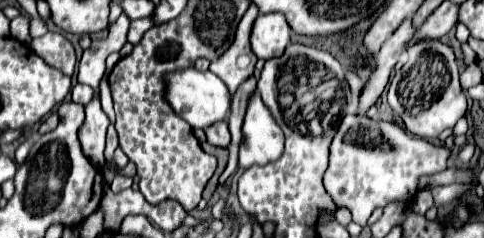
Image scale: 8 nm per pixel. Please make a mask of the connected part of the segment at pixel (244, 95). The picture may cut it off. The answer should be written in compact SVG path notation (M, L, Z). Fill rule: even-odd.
M252 75L250 79L246 79L246 83L242 83L242 87L238 87L238 91L232 97L232 109L230 109L230 117L228 117L228 125L230 125L230 133L232 133L232 143L228 147L230 159L228 159L224 173L220 175L220 183L224 183L238 167L238 147L242 143L242 119L246 115L246 101L250 101L250 95L256 91L256 83L258 83L258 79Z

